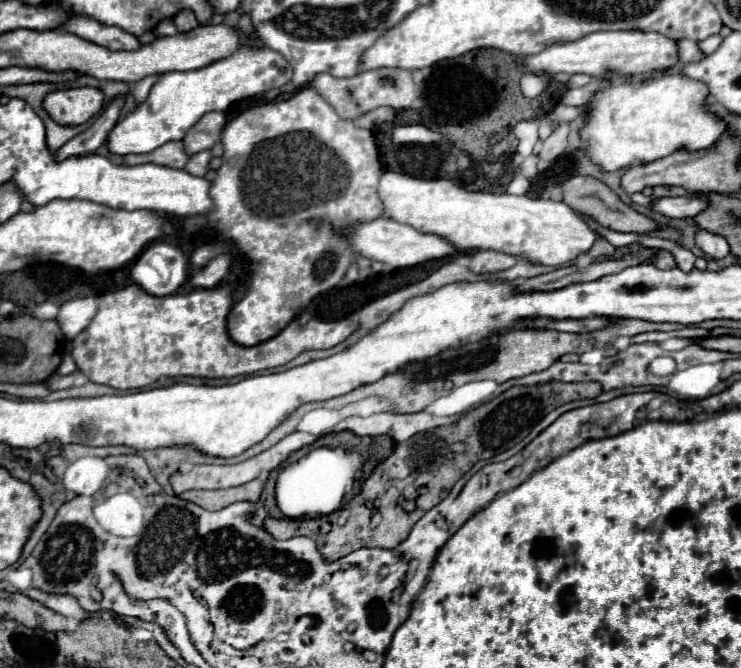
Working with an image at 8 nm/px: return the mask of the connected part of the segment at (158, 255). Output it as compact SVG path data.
M154 242L136 258L130 276L148 294L168 296L188 278L188 260L178 246Z

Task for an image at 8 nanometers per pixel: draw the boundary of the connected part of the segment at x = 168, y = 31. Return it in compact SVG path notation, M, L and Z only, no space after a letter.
M164 18L164 20L158 22L158 26L154 28L154 34L158 34L158 36L174 36L176 32L178 32L178 30L176 30L172 18Z

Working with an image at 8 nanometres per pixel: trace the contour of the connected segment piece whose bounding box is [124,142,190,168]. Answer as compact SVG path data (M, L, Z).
M172 142L172 144L164 144L144 156L124 156L124 164L128 166L136 166L136 164L158 164L158 166L170 166L170 168L184 168L188 162L188 154L182 148L182 142Z

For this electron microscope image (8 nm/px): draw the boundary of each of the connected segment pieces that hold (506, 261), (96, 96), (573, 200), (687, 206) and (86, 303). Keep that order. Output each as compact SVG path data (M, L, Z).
M486 250L486 252L474 252L470 256L468 268L474 274L494 274L494 272L500 272L500 270L506 270L506 268L514 266L516 262L518 260L512 258L512 256L508 256L508 254Z
M64 88L46 94L44 110L58 124L82 124L102 110L104 96L98 88Z
M572 176L562 184L562 194L564 194L564 202L572 208L582 212L584 216L590 216L592 220L596 220L600 226L618 230L618 232L636 232L636 234L644 234L654 230L658 224L652 222L648 216L632 210L628 204L624 204L606 184L602 184L596 178L584 178L584 176Z
M656 198L652 204L654 212L664 214L666 218L692 218L706 208L702 198Z
M76 298L68 300L60 306L58 324L68 340L78 336L94 318L96 314L96 300L94 298Z

